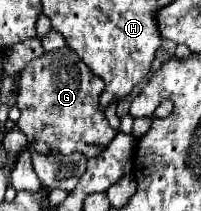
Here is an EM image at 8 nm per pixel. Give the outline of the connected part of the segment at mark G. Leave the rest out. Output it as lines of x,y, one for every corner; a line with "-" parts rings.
63,47
51,53
43,53
21,71
17,95
21,117
17,127
27,135
31,149
39,153
69,155
81,151
87,159
91,159
93,155
101,153
117,135
99,109
101,93
103,79
91,73
91,69
77,57
73,49

